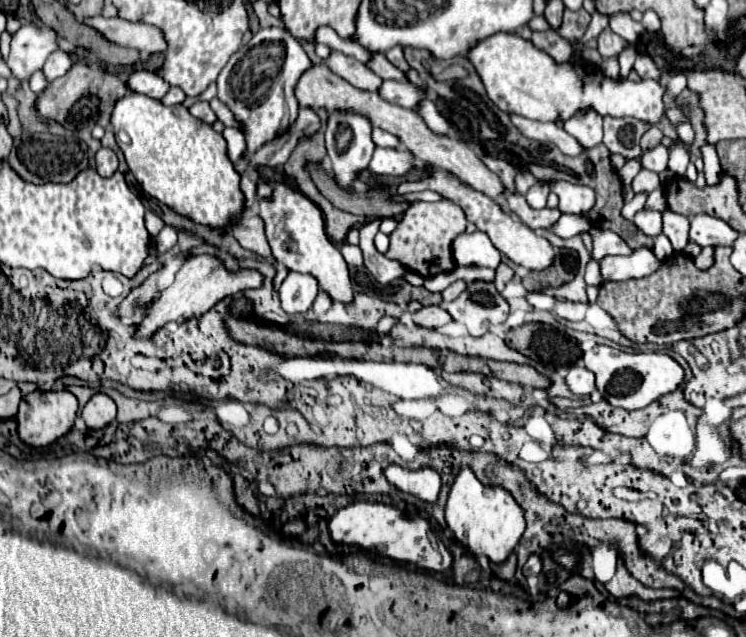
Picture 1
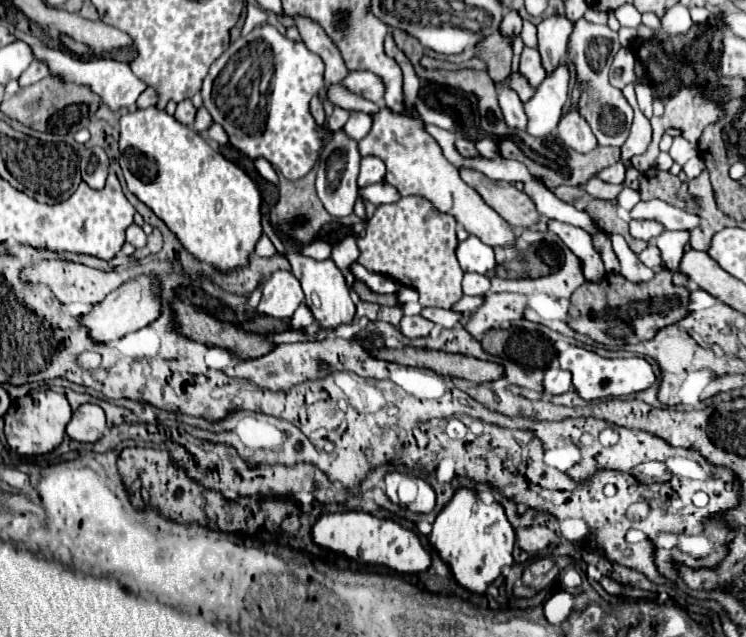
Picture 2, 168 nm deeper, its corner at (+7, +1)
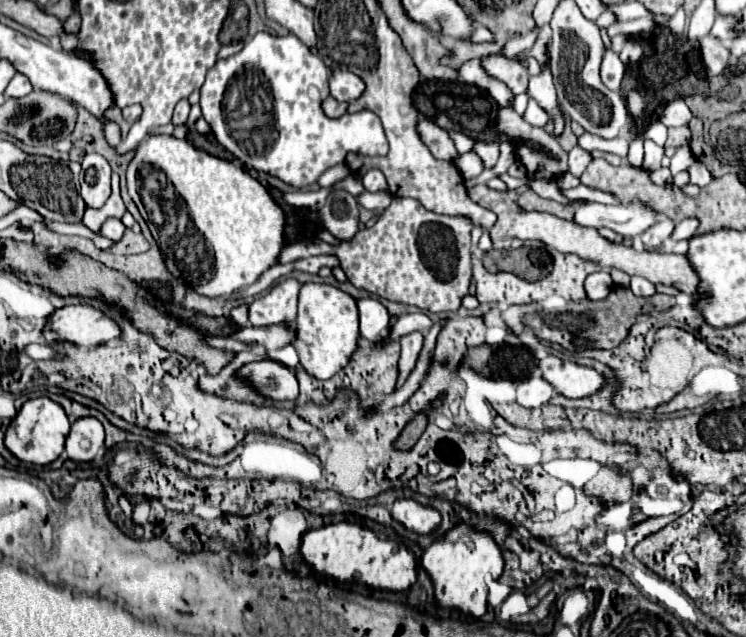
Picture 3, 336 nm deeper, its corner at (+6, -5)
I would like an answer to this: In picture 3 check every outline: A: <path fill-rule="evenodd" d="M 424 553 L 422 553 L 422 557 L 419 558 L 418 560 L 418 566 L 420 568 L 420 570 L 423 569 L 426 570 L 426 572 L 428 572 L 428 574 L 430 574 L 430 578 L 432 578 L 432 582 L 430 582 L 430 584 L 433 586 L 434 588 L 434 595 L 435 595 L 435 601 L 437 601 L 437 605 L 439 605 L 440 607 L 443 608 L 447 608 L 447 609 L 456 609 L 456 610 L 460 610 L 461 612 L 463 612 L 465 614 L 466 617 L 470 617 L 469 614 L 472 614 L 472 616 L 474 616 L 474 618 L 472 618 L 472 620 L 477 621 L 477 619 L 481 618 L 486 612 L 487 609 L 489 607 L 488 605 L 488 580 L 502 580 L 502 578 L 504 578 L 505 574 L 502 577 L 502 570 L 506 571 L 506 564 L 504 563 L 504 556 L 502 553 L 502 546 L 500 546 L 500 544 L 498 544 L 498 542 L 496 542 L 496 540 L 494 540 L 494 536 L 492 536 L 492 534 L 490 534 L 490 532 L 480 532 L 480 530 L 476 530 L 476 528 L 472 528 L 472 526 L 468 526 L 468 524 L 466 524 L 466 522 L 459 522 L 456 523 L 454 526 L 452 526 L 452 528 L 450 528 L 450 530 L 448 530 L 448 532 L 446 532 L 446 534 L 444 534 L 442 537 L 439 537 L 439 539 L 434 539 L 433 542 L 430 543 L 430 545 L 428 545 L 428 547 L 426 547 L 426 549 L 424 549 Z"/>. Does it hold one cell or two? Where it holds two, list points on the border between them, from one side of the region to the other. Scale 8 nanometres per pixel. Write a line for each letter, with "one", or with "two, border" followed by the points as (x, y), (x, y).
A: one

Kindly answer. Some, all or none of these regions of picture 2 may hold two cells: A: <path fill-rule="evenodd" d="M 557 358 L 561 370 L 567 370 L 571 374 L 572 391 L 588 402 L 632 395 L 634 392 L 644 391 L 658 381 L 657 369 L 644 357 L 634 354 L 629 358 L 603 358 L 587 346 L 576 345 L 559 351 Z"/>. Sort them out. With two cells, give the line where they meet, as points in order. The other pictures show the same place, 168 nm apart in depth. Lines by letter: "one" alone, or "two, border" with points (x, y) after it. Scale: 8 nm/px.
A: one

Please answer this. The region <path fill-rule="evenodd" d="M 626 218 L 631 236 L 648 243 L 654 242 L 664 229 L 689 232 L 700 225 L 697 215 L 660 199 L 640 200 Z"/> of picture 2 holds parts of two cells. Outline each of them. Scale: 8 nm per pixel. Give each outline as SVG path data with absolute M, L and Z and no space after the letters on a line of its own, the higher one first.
M640 200L631 211L626 213L627 220L653 220L661 223L666 230L689 232L700 225L697 215L686 211L683 206L677 208L664 200Z
M628 220L630 234L635 239L652 243L664 232L661 223L653 220Z

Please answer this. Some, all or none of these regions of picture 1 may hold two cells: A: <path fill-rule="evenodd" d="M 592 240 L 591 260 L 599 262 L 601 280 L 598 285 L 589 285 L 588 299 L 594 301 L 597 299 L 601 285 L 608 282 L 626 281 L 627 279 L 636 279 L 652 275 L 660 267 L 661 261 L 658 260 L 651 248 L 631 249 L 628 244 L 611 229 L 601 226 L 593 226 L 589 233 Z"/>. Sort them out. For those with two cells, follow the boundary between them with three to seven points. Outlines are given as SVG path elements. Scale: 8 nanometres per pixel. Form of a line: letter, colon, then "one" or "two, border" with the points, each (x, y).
A: two, border (633, 252), (626, 255), (605, 256), (599, 262)

